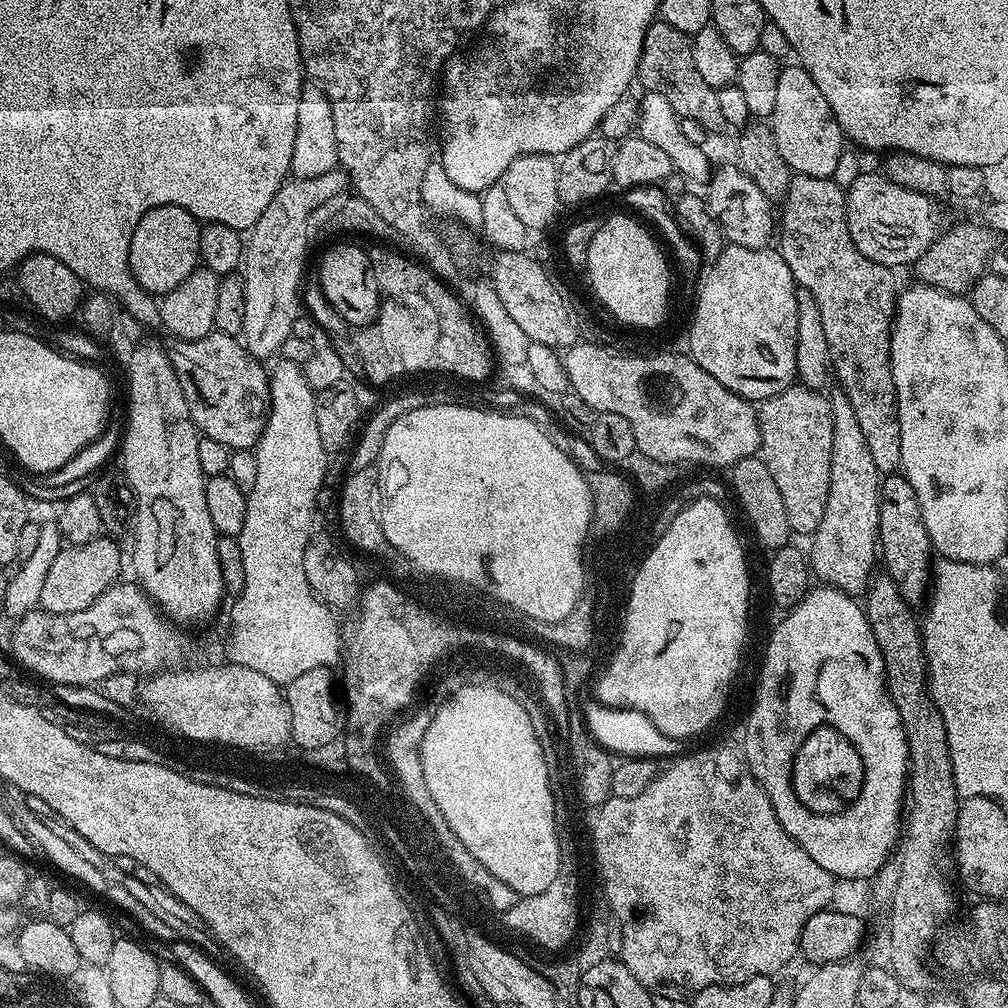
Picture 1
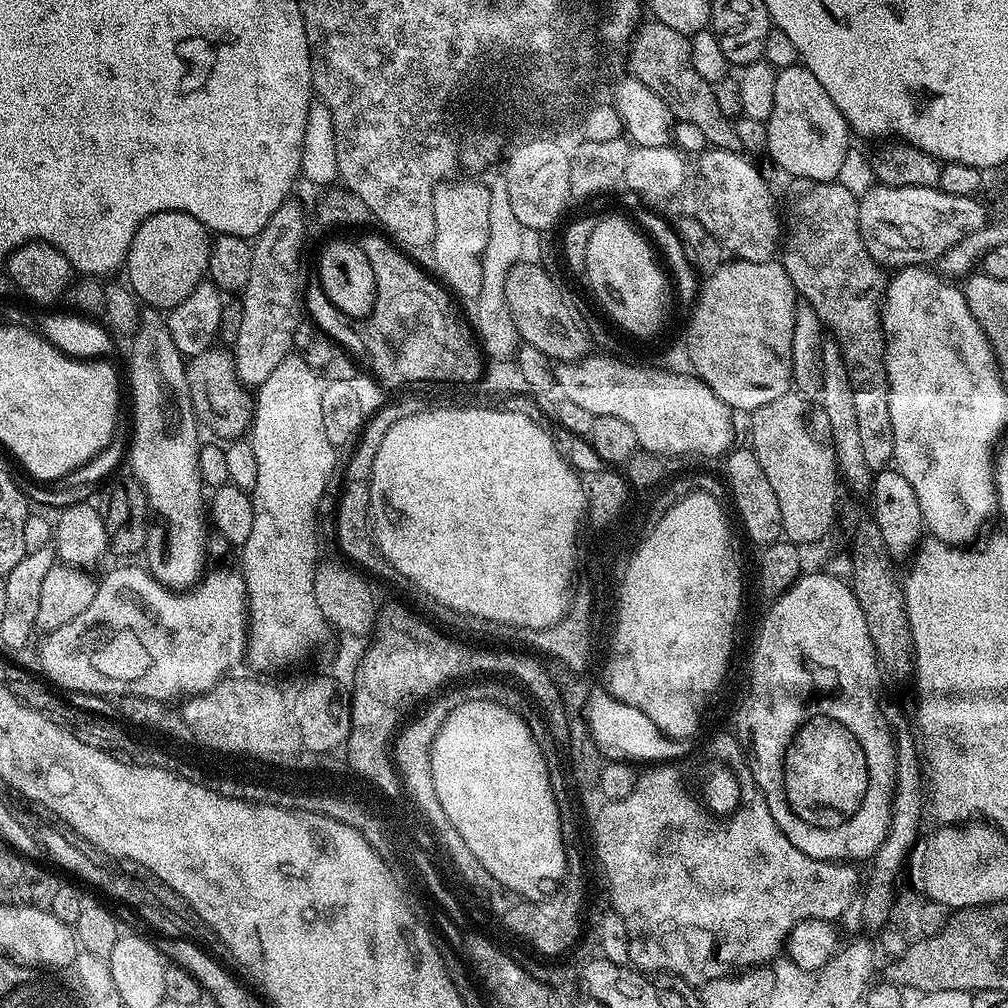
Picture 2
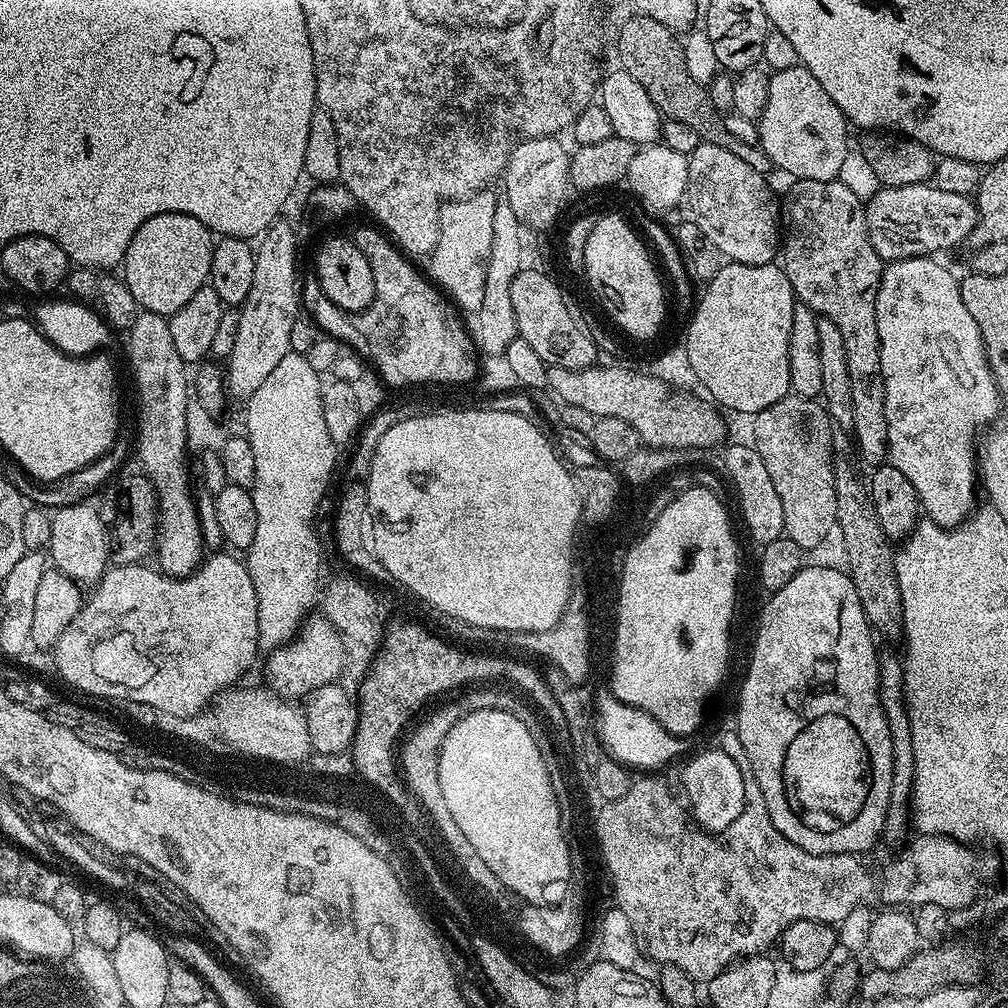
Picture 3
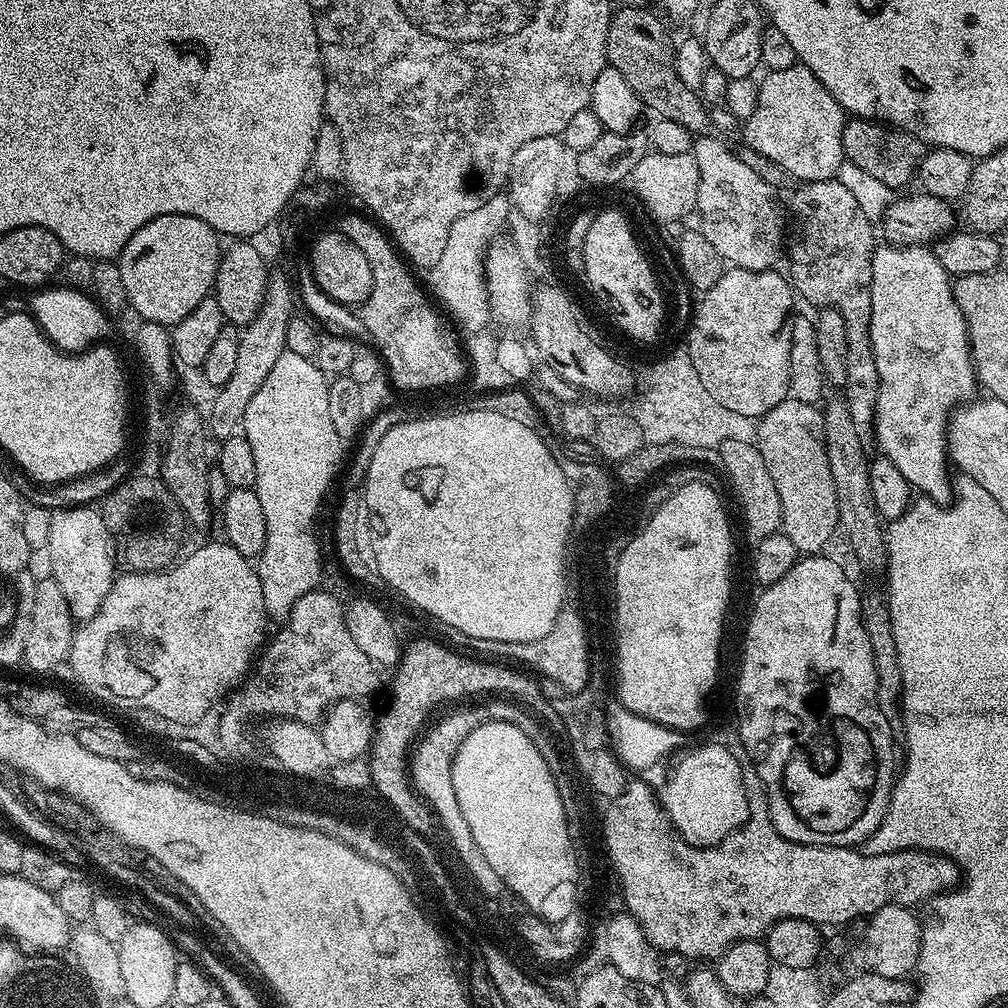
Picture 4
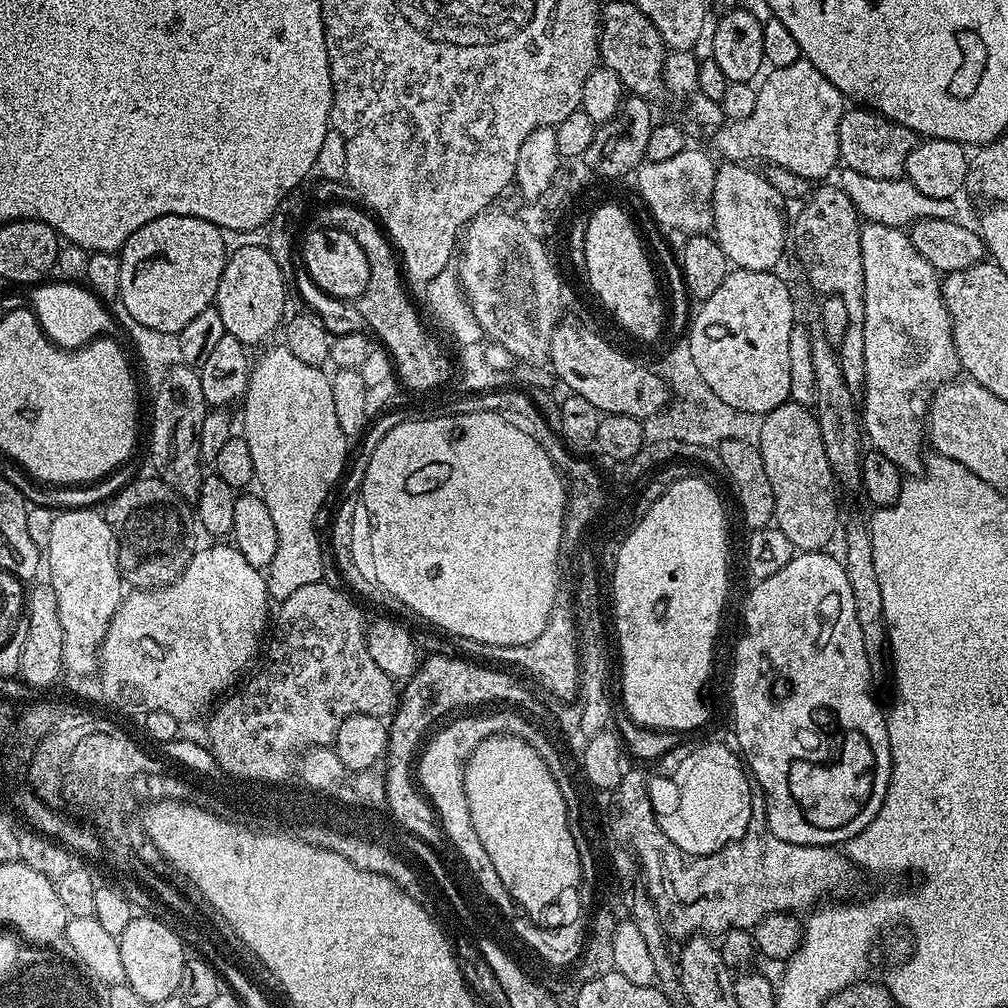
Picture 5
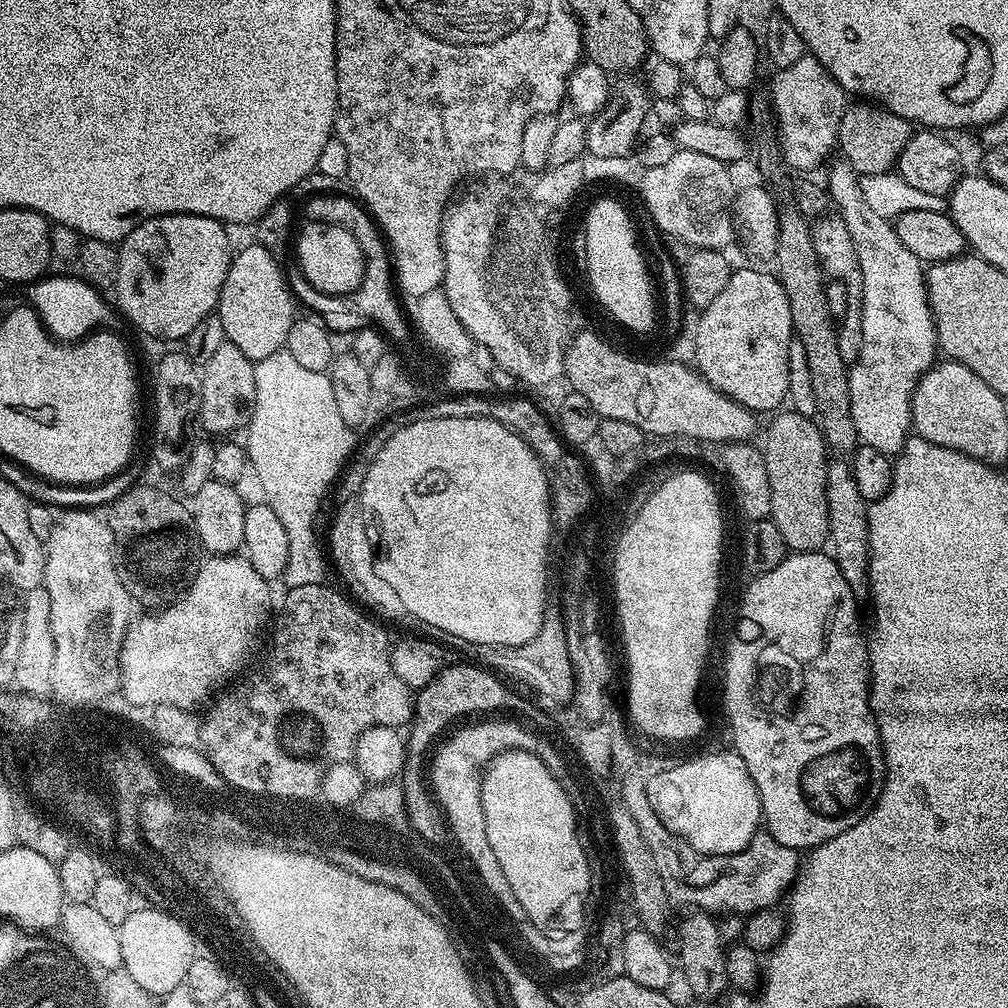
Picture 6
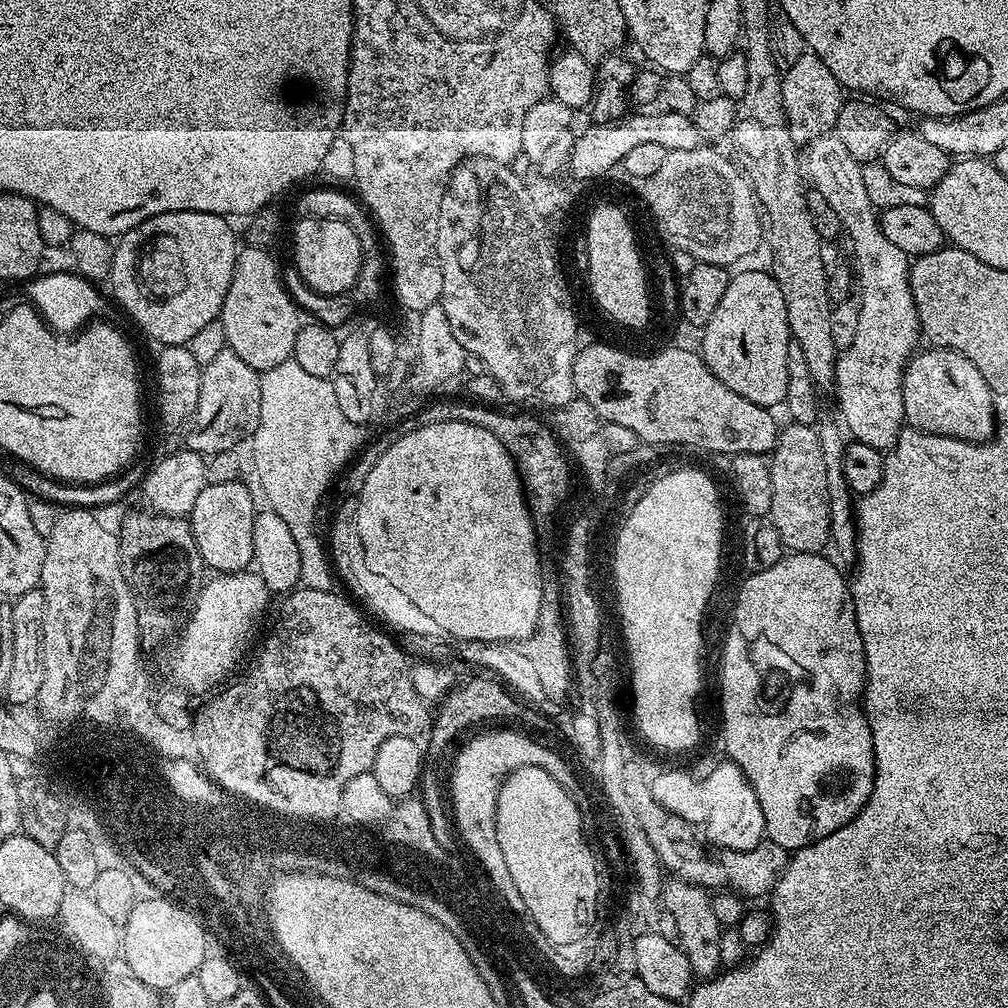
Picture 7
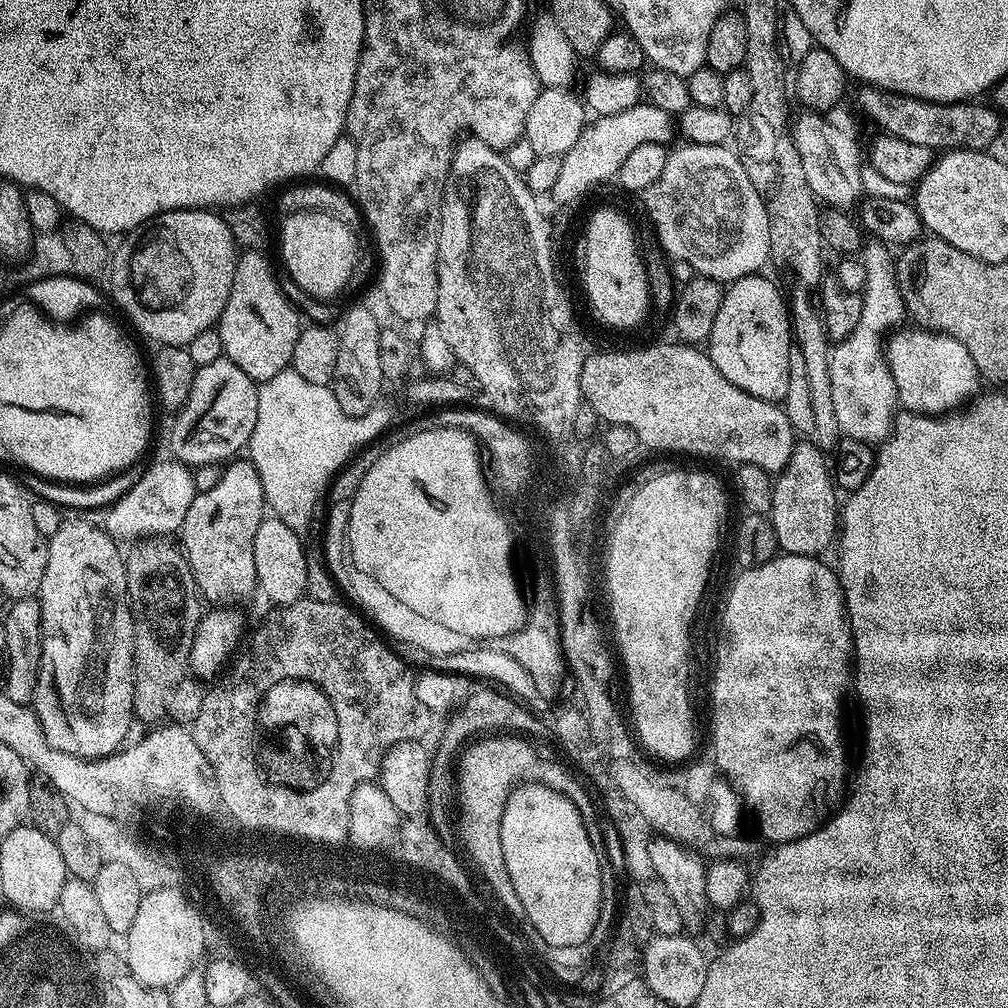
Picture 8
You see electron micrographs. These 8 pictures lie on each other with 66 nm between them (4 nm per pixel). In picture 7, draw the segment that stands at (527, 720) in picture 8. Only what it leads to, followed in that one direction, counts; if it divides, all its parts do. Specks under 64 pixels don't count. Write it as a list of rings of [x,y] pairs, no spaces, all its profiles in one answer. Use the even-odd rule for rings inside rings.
[[[468,680],[452,689],[443,700],[439,701],[437,710],[434,712],[434,719],[430,724],[428,736],[428,748],[426,744],[427,759],[423,761],[422,771],[419,778],[419,795],[425,804],[426,814],[429,815],[430,827],[434,832],[434,837],[438,840],[438,844],[444,849],[455,849],[456,838],[453,835],[453,819],[445,819],[441,815],[443,806],[440,805],[442,790],[446,786],[446,780],[443,771],[438,767],[437,758],[447,753],[453,747],[452,739],[459,734],[460,731],[471,729],[472,724],[482,723],[488,716],[508,715],[508,713],[516,713],[516,715],[525,715],[529,711],[522,703],[515,700],[513,693],[509,691],[503,683],[492,680]]]

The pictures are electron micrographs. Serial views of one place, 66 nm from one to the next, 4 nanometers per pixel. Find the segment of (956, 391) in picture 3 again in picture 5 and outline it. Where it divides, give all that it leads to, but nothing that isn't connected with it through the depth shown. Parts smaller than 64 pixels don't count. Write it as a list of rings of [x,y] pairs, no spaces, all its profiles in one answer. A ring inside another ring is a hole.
[[[864,222],[860,226],[860,241],[862,242],[862,274],[864,275],[864,345],[866,346],[866,378],[864,379],[864,391],[862,393],[862,427],[867,443],[875,451],[886,454],[886,458],[890,458],[890,462],[894,462],[905,473],[916,474],[922,468],[920,451],[926,448],[926,421],[928,408],[932,404],[932,396],[961,371],[958,354],[954,346],[954,338],[952,337],[950,314],[946,310],[946,302],[940,293],[942,276],[934,266],[930,266],[930,262],[926,262],[926,258],[922,258],[922,254],[918,254],[918,250],[914,250],[912,237],[905,229]]]

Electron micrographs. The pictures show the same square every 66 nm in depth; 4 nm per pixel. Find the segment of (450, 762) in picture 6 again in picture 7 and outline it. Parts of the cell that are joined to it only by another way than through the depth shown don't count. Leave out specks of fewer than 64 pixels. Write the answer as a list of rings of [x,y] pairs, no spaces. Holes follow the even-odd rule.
[[[497,733],[495,735],[482,736],[478,740],[471,735],[465,739],[465,744],[461,748],[455,749],[455,796],[456,811],[452,813],[452,819],[460,816],[460,828],[463,834],[468,836],[469,844],[475,848],[475,852],[483,860],[484,867],[491,873],[492,880],[495,881],[496,887],[504,893],[511,904],[519,903],[518,886],[514,886],[514,878],[510,878],[510,870],[506,866],[506,858],[502,858],[502,846],[498,846],[498,830],[496,829],[496,803],[500,793],[499,779],[504,773],[505,766],[535,763],[543,764],[546,768],[551,769],[559,780],[567,784],[572,789],[572,794],[580,796],[584,800],[584,794],[577,788],[576,782],[580,778],[572,780],[577,773],[568,776],[570,769],[560,764],[556,756],[549,755],[549,752],[543,748],[532,744],[530,740],[525,740],[523,736],[513,735],[511,733]]]

